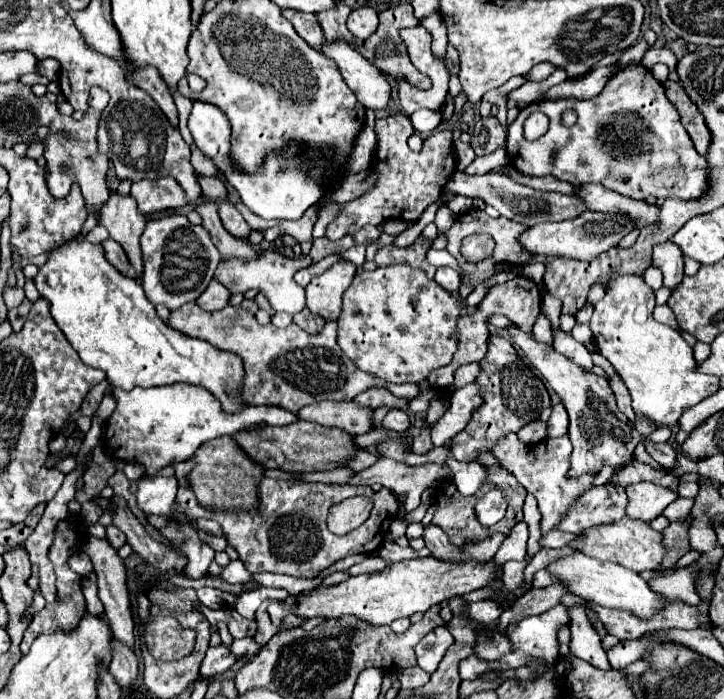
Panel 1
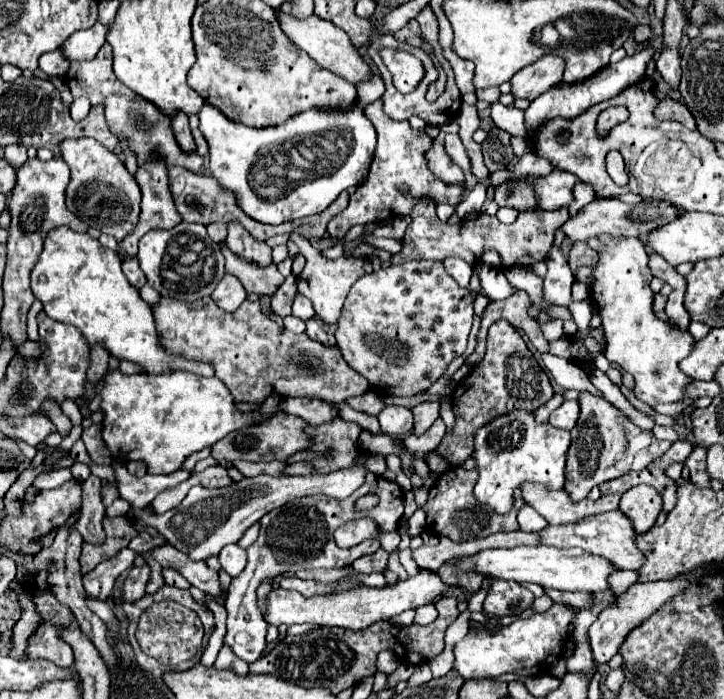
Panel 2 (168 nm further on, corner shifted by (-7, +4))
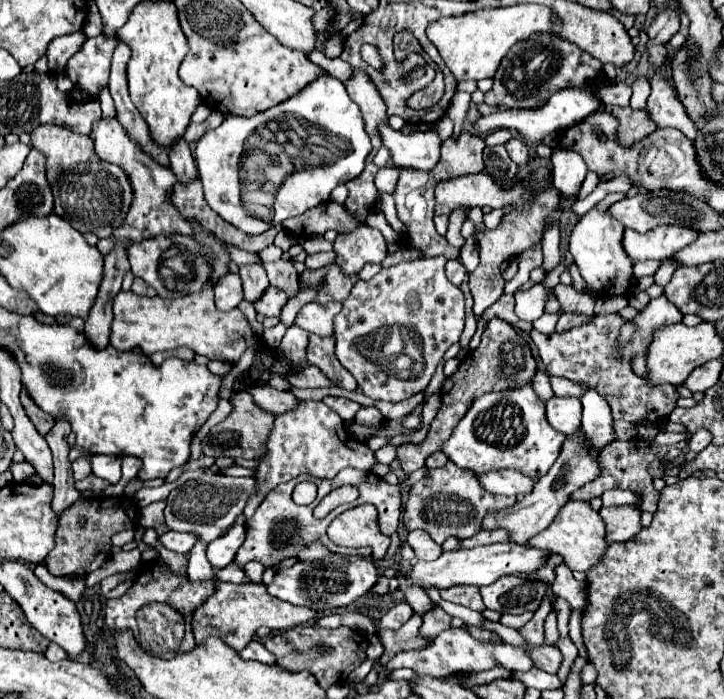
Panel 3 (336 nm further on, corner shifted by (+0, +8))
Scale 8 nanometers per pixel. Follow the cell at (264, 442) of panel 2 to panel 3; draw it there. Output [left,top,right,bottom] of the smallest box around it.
[201,391,275,459]

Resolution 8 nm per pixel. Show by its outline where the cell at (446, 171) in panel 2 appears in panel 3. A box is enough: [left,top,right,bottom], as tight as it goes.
[379,123,441,171]

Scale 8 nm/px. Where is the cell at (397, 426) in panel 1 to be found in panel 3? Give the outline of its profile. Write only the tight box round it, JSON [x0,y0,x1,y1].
[355,407,383,425]

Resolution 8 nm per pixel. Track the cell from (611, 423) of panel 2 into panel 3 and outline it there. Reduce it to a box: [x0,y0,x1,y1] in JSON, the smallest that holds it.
[481,431,599,545]

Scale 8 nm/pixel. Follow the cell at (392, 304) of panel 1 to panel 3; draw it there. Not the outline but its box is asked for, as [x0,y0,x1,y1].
[335,256,465,403]

